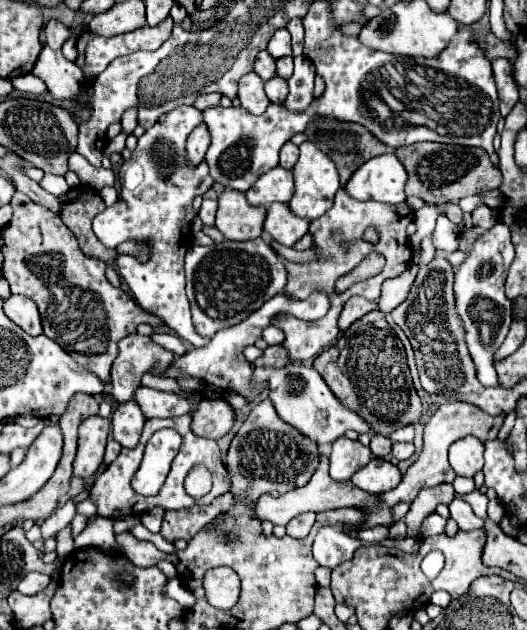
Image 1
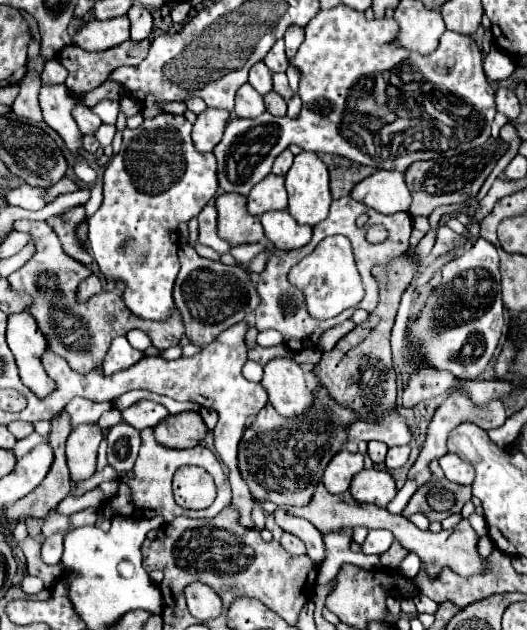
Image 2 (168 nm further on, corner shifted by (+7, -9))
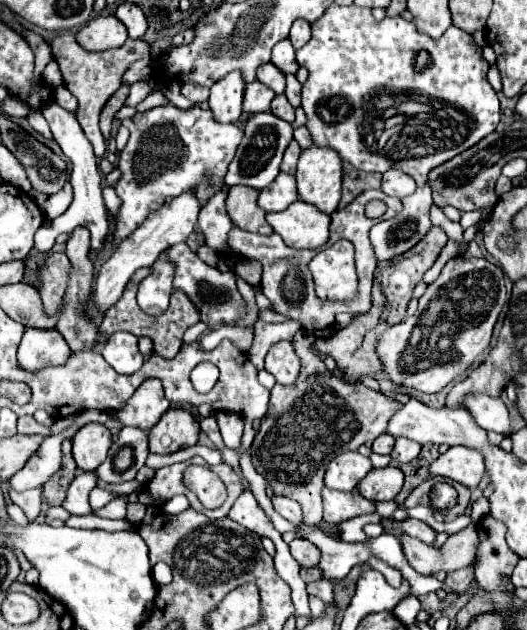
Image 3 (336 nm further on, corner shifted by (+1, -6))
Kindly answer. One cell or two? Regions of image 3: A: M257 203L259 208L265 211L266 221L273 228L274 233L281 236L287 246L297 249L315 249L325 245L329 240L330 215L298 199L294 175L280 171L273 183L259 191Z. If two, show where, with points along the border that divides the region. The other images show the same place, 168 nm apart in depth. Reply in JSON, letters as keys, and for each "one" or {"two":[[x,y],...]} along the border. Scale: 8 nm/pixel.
{"A":{"two":[[297,199],[285,209],[266,213]]}}

